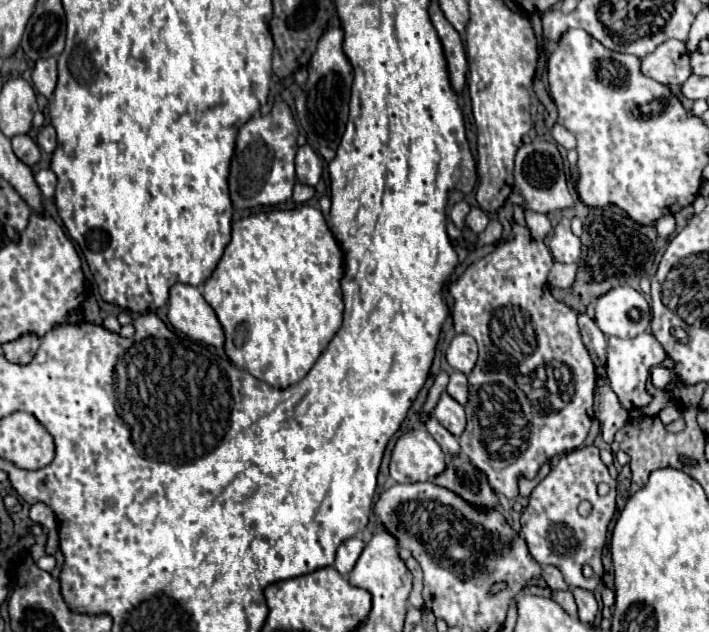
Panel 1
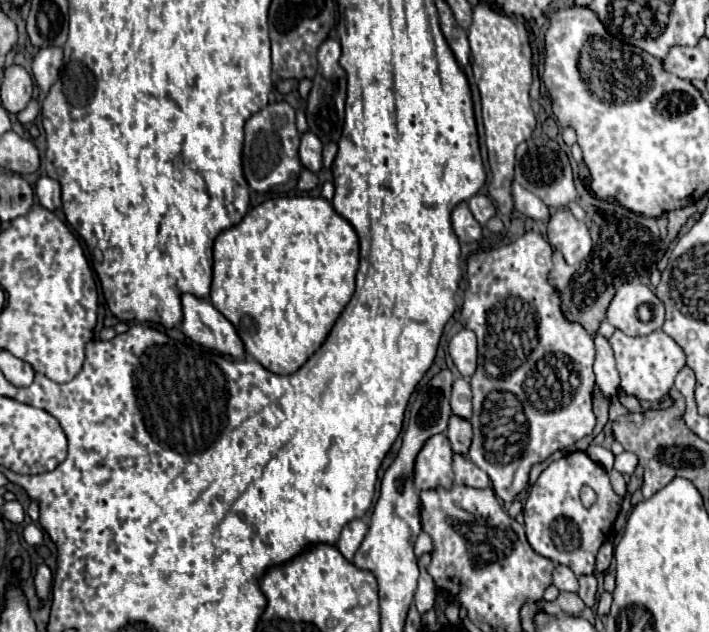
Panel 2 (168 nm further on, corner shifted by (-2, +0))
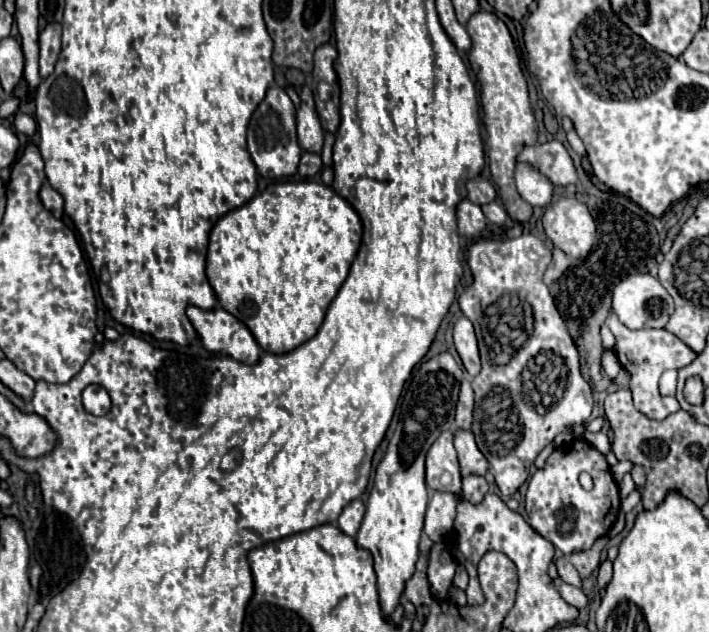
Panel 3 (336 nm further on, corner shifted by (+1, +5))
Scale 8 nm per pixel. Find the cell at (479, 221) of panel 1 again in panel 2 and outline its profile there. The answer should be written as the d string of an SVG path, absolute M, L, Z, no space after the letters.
M476 194L468 200L468 206L470 206L470 212L474 214L474 218L480 222L480 224L486 224L494 214L496 214L496 208L492 204L492 200L484 194Z

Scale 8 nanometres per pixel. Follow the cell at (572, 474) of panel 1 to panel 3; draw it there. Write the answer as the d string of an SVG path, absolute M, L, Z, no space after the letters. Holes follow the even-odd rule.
M581 439L561 445L549 455L545 465L533 473L525 497L529 525L567 557L577 551L591 549L591 545L611 529L619 513L619 505L619 487L611 475L609 463L593 445ZM581 471L593 477L595 487L591 491L583 491L579 485L577 477Z

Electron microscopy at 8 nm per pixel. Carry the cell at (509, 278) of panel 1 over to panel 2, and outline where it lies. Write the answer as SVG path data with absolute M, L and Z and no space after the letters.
M526 232L516 242L500 246L499 248L480 250L476 254L472 254L468 258L468 264L466 264L470 288L464 294L464 304L462 304L462 312L460 312L460 324L464 328L470 328L478 336L478 370L476 370L476 374L470 380L470 384L472 384L472 404L474 404L474 416L472 416L470 424L474 428L474 440L472 440L472 446L470 446L468 456L470 456L470 460L478 468L482 468L490 476L492 486L494 486L494 492L504 502L512 502L528 486L528 474L530 474L530 468L534 464L544 462L556 450L564 450L564 448L572 446L574 442L578 442L580 438L592 434L594 432L594 426L596 426L596 416L592 412L592 386L594 386L592 364L594 364L594 356L596 356L596 352L594 352L594 340L586 334L586 330L580 324L568 322L564 318L564 314L560 310L560 296L558 296L558 292L548 282L548 272L550 270L552 270L552 248L536 232Z

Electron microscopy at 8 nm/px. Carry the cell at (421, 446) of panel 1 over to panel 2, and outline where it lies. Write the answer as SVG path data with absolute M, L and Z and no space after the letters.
M444 434L432 436L420 450L414 466L414 486L418 492L432 488L452 488L452 448Z

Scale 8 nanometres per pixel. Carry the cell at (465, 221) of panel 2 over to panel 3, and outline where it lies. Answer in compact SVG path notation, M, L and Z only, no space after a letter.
M463 199L457 205L457 221L459 221L459 235L467 239L477 237L485 229L485 223L487 223L481 207L471 203L469 199Z

